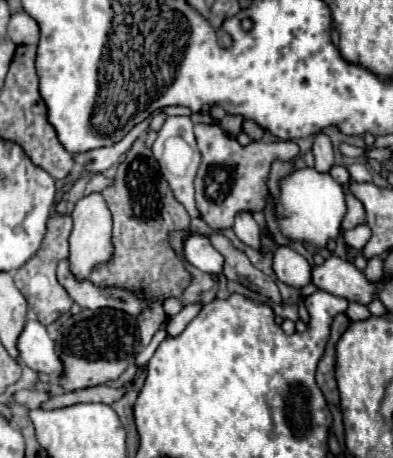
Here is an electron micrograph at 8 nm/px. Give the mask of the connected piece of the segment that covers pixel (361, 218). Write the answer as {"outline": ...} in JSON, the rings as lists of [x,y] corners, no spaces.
{"outline":[[[348,185],[342,186],[346,195],[347,211],[342,220],[342,230],[350,230],[360,224],[366,223],[365,209],[358,199],[354,198],[352,193],[348,191]]]}

